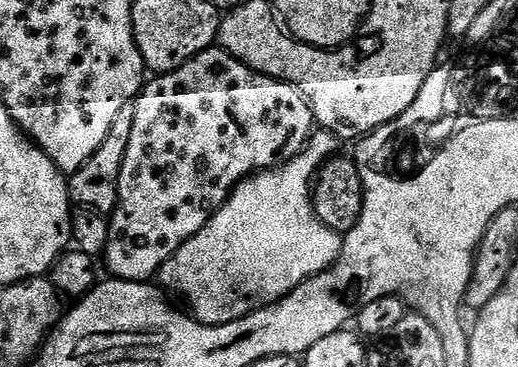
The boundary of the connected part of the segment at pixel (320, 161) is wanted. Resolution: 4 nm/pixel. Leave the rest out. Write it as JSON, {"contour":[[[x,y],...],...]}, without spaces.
{"contour":[[[318,130],[311,135],[309,144],[303,148],[298,156],[292,159],[279,163],[277,166],[265,171],[257,173],[245,180],[230,193],[230,196],[224,202],[222,209],[215,214],[206,225],[204,225],[194,237],[188,242],[184,242],[180,246],[180,250],[176,250],[173,258],[166,263],[160,273],[160,284],[163,289],[171,288],[174,292],[179,292],[184,299],[190,303],[189,311],[194,319],[201,320],[203,324],[230,324],[234,320],[240,319],[241,316],[246,316],[249,312],[254,312],[258,308],[264,308],[268,304],[274,303],[275,300],[280,300],[287,296],[292,290],[296,290],[304,281],[312,279],[316,274],[327,272],[329,268],[334,267],[338,260],[338,255],[342,252],[343,237],[329,229],[314,213],[314,201],[312,199],[312,181],[319,175],[319,169],[322,165],[335,155],[339,150],[340,141],[338,137],[331,132]]]}

